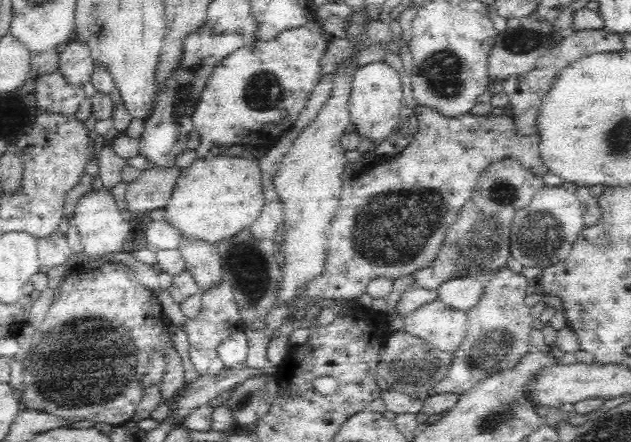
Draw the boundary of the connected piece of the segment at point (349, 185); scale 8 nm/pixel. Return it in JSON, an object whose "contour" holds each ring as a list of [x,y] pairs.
{"contour":[[[416,107],[419,125],[415,141],[408,145],[393,162],[375,165],[360,176],[345,178],[340,207],[331,229],[329,253],[325,261],[325,273],[308,287],[309,298],[327,298],[339,303],[359,298],[365,293],[365,284],[374,277],[390,279],[403,277],[428,262],[441,245],[449,223],[453,223],[457,211],[465,205],[476,187],[477,179],[492,164],[513,159],[515,164],[535,177],[542,177],[547,170],[541,166],[537,147],[538,134],[517,137],[512,132],[513,120],[504,114],[463,115],[447,118],[436,111]]]}

